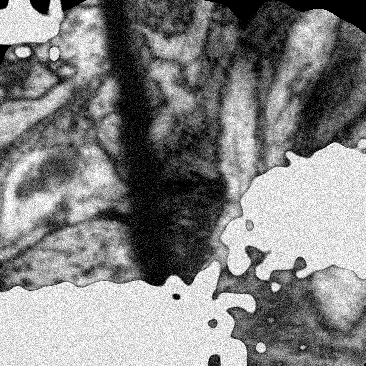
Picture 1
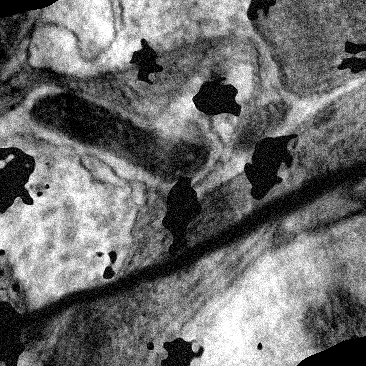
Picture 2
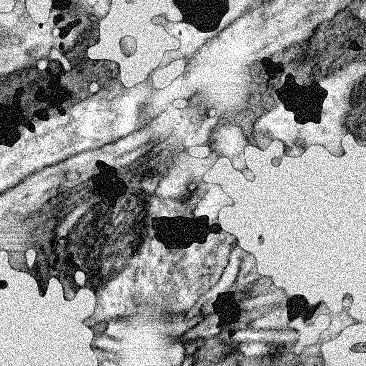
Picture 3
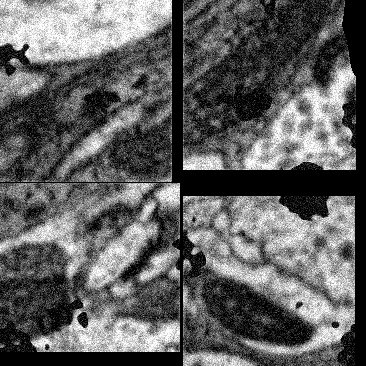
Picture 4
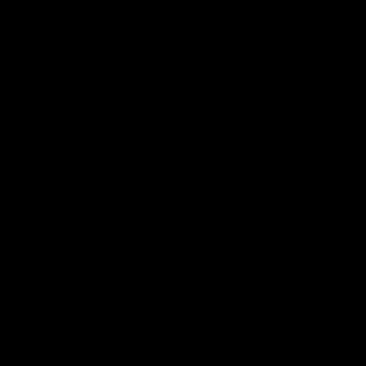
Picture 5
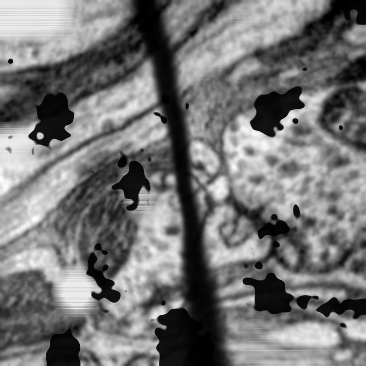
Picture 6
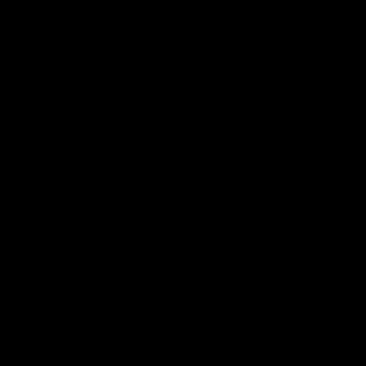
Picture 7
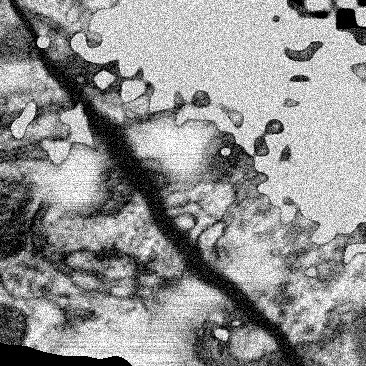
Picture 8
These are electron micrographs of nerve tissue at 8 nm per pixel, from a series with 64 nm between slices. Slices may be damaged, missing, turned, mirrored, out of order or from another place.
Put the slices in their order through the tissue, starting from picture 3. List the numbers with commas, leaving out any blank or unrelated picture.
3, 6, 8, 1, 4, 2

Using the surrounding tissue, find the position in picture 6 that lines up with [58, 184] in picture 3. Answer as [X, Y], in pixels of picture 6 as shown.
[67, 178]

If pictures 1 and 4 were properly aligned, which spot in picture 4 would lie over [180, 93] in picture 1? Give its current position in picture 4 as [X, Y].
[80, 211]

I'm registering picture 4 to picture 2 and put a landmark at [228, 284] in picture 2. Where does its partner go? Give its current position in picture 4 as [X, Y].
[153, 47]

